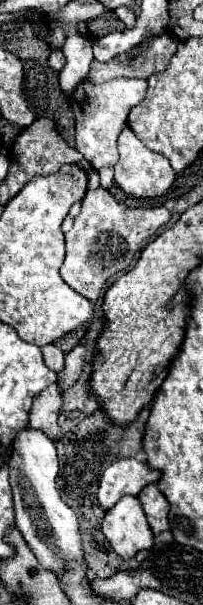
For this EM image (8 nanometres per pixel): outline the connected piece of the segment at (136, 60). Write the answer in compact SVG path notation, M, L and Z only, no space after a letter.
M164 33L154 37L150 45L138 45L108 63L100 63L94 59L90 63L90 71L86 79L90 83L104 83L114 77L148 79L152 73L164 71L168 67L170 59L178 49L178 43L180 41L174 39L174 35Z

